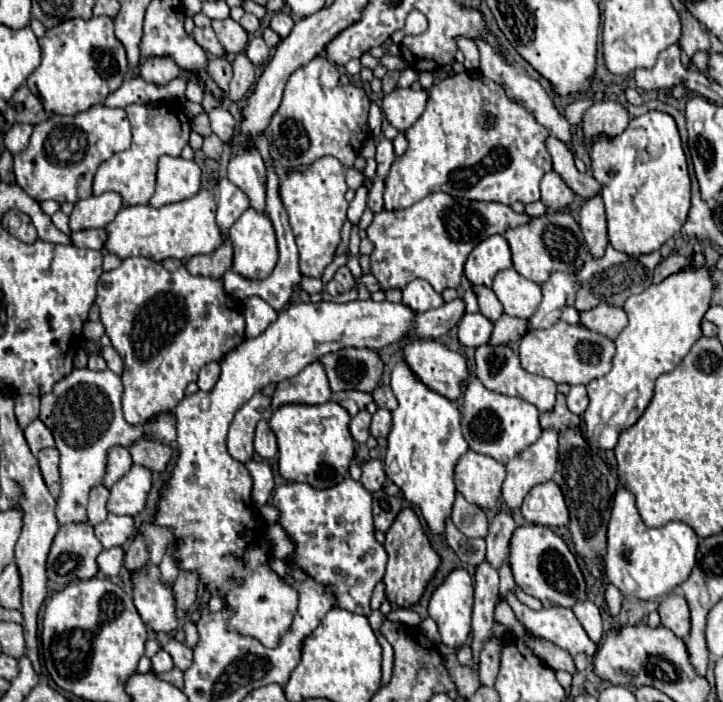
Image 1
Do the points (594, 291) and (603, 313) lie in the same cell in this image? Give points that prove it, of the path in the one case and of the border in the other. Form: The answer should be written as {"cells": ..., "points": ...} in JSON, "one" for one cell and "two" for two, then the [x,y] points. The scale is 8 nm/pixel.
{"cells":"two","points":[[580,312],[588,311],[589,309],[594,309],[595,307],[597,307],[597,305],[599,305],[599,303],[604,302],[619,307],[623,306]]}

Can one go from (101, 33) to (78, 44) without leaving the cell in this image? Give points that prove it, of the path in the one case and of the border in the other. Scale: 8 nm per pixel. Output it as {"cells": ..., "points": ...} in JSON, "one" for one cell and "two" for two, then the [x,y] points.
{"cells":"one","points":[[90,37]]}

